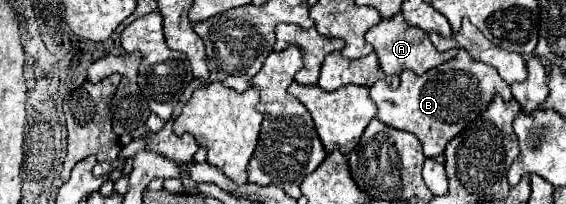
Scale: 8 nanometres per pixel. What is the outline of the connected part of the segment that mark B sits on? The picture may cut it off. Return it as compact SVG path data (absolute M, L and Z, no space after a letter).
M459 50L453 60L421 76L411 70L405 70L401 74L399 88L391 88L385 80L377 80L371 86L371 100L377 104L377 118L391 128L415 134L423 144L423 152L427 158L443 154L447 142L451 142L459 132L463 132L467 124L477 120L497 94L503 100L513 98L511 88L505 80L501 80L497 70L489 64L471 58L467 50Z

